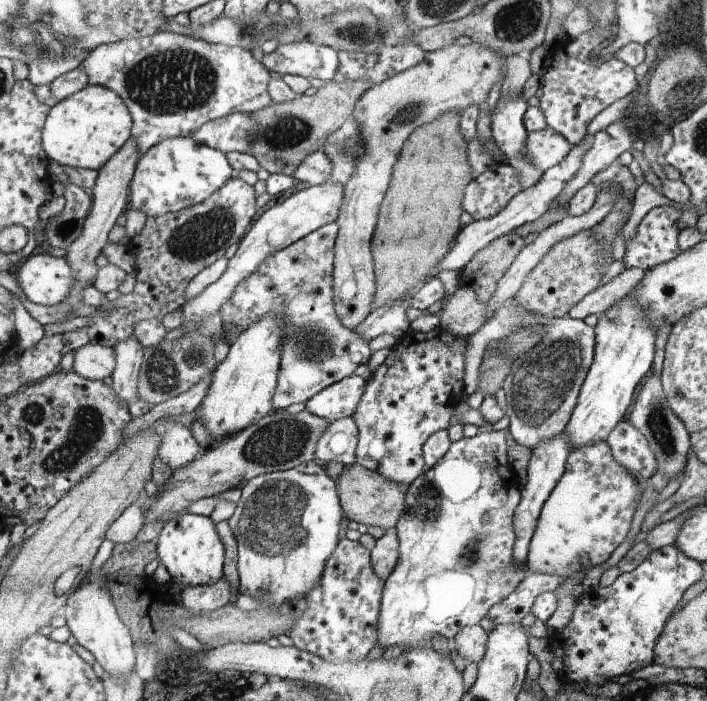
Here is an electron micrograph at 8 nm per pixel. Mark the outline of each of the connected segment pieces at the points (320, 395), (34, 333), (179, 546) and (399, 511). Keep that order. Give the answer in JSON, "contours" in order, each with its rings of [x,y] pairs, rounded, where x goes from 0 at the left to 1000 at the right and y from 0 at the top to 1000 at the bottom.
{"contours":[[[[492,535],[482,545],[475,545],[474,551],[464,551],[440,566],[440,571],[433,573],[431,582],[440,591],[461,596],[467,602],[498,595],[506,583],[521,546],[512,538]]],[[[17,417],[13,418],[20,434],[18,447],[21,448],[21,476],[27,484],[25,495],[30,502],[34,502],[62,482],[62,469],[34,434],[25,428],[24,421]]],[[[256,730],[250,739],[232,748],[221,772],[228,805],[255,835],[307,833],[318,823],[320,779],[308,759],[307,748],[294,736]]],[[[508,659],[491,663],[478,685],[478,702],[484,713],[485,730],[491,740],[498,740],[516,750],[537,750],[547,757],[560,753],[574,728],[574,708],[579,693],[547,685],[537,673],[522,670]]]]}

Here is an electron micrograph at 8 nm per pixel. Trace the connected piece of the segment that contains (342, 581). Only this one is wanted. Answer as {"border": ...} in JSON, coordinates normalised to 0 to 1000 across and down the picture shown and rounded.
{"border":[[[485,767],[474,790],[463,799],[457,825],[437,845],[431,876],[409,906],[416,920],[463,944],[511,944],[533,919],[533,890],[546,827],[530,816],[526,785],[506,772]]]}

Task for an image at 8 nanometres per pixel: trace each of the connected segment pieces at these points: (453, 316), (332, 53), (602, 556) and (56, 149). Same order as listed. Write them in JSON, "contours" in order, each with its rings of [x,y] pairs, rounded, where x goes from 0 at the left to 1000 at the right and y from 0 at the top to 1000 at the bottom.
{"contours":[[[[649,409],[620,447],[622,464],[649,482],[666,481],[689,456],[689,432],[680,431],[675,415]]],[[[420,57],[393,63],[386,74],[372,80],[371,90],[397,108],[414,106],[470,116],[482,83],[482,76],[468,66]]],[[[859,629],[822,636],[808,643],[796,682],[768,723],[760,759],[754,765],[745,795],[748,816],[777,819],[805,825],[820,822],[829,815],[859,802],[864,790],[878,779],[887,762],[893,759],[893,745],[907,713],[911,689],[895,679],[884,665],[878,665]]],[[[126,120],[71,157],[61,187],[61,208],[83,235],[143,243],[187,194],[190,170],[177,143],[157,126]]]]}

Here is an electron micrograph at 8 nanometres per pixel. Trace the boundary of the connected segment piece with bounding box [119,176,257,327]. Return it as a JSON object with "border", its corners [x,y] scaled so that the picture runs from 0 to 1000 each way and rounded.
{"border":[[[331,251],[301,280],[252,304],[225,311],[209,310],[199,334],[181,348],[185,362],[194,368],[195,389],[188,419],[171,422],[168,439],[178,462],[190,465],[199,456],[231,456],[236,448],[253,444],[263,434],[269,402],[294,379],[303,378],[321,362],[318,354],[341,348],[361,314],[364,274],[344,257]]]}

